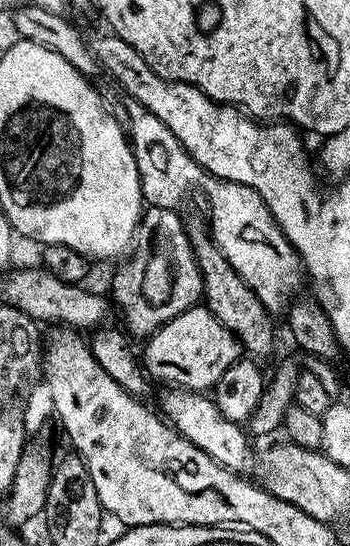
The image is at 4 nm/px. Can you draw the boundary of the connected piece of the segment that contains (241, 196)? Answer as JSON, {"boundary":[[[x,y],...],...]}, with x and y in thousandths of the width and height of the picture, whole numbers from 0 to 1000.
{"boundary":[[[363,176],[349,178],[349,187],[354,198],[366,201],[371,220],[366,256],[371,275],[389,291],[409,370],[420,377],[443,375],[506,385],[509,374],[540,353],[580,353],[591,372],[600,374],[594,410],[600,432],[611,436],[611,449],[634,462],[640,474],[651,474],[651,482],[674,496],[674,504],[686,504],[686,511],[697,511],[697,518],[709,518],[709,526],[720,526],[731,548],[743,548],[743,555],[754,555],[754,562],[774,577],[814,575],[843,549],[840,535],[860,526],[863,515],[869,522],[869,487],[863,473],[854,471],[829,440],[811,430],[811,423],[789,408],[777,386],[766,386],[760,368],[743,364],[743,357],[720,342],[697,342],[697,335],[643,332],[626,324],[609,324],[589,310],[574,310],[549,291],[549,284],[537,284],[537,277],[526,277],[514,255],[503,255],[503,247],[491,247],[491,240],[480,240],[480,233],[469,233],[469,225],[457,225],[457,218],[446,218],[446,211],[434,211],[434,203],[423,203],[423,196],[411,196],[389,181]]]}

